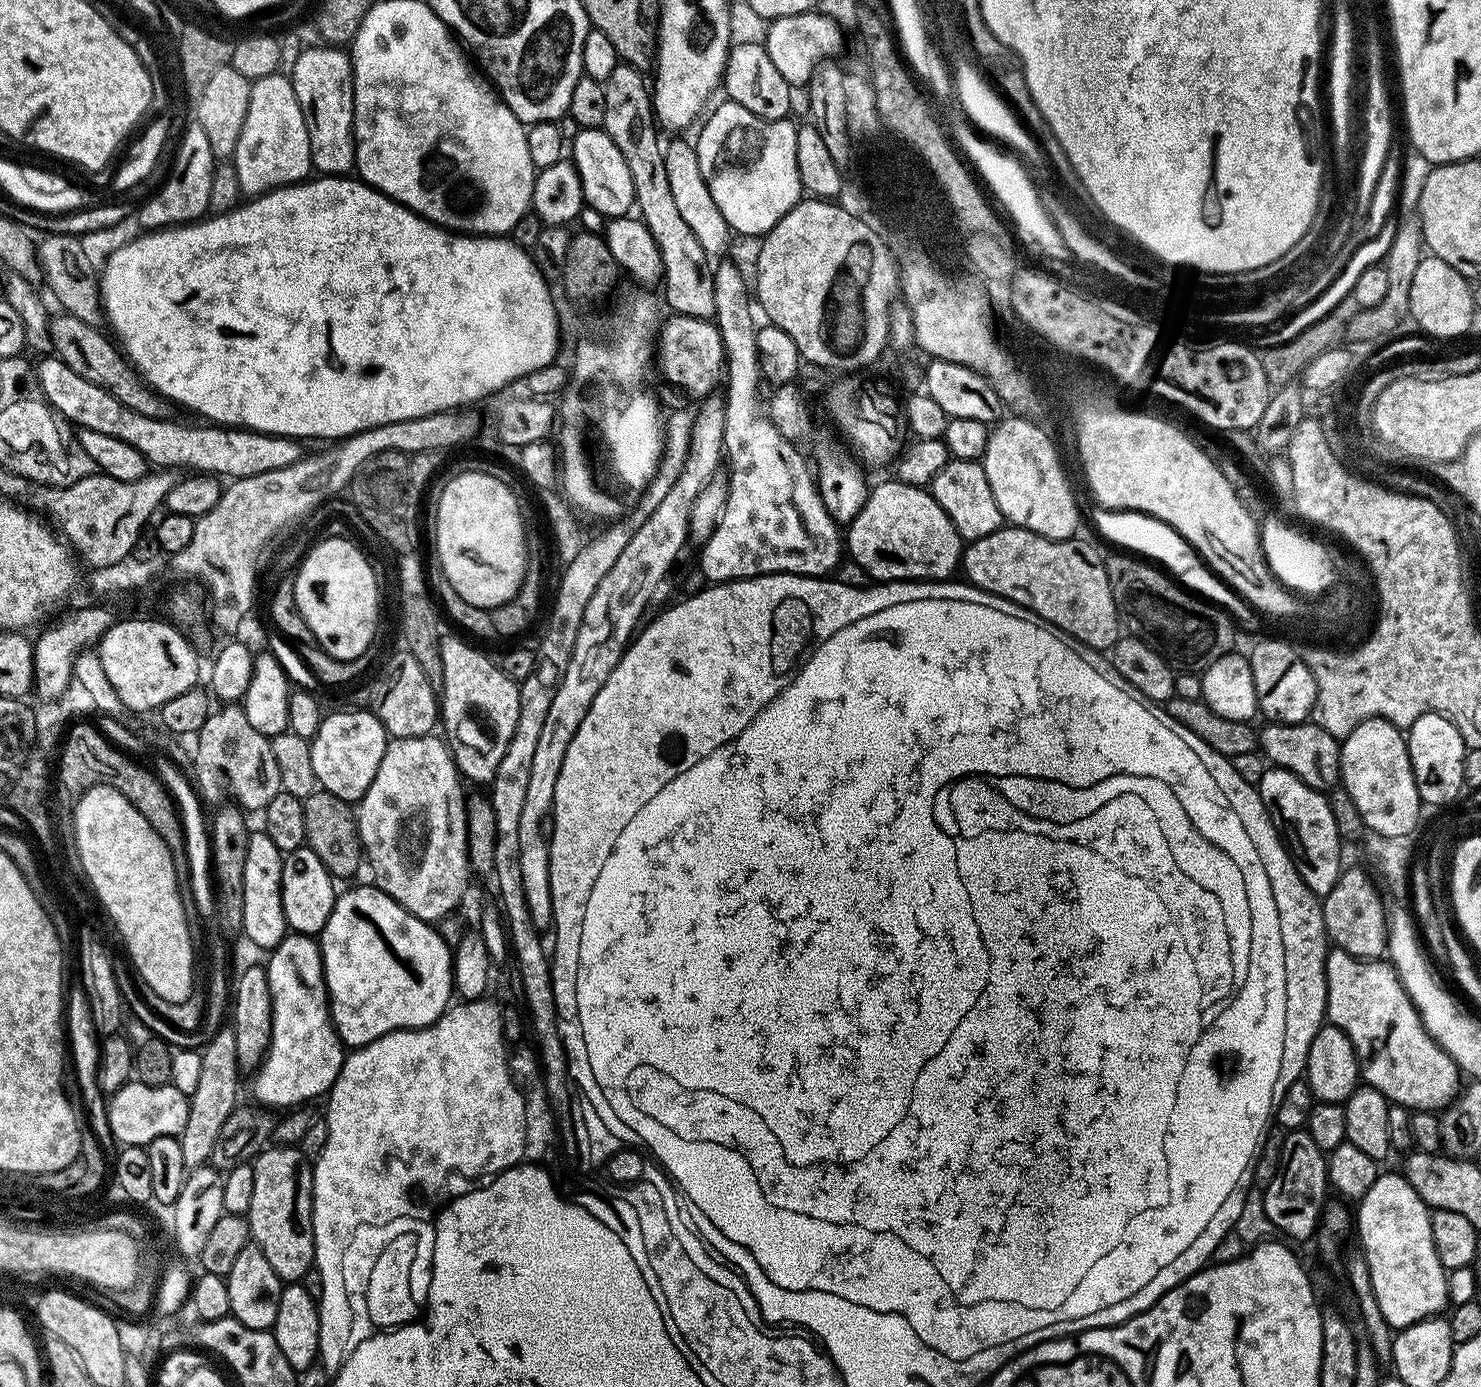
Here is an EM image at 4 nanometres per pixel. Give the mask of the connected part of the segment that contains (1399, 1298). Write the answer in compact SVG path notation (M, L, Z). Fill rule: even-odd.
M1385 1171L1374 1182L1374 1186L1366 1190L1357 1208L1360 1209L1355 1209L1354 1212L1354 1228L1357 1233L1360 1231L1358 1248L1364 1253L1370 1266L1370 1282L1378 1298L1382 1318L1386 1318L1389 1328L1399 1330L1419 1320L1427 1320L1429 1316L1441 1315L1450 1304L1449 1273L1438 1258L1438 1250L1434 1250L1434 1234L1430 1234L1432 1212L1414 1190L1414 1186L1410 1186L1404 1175L1396 1173L1395 1176L1394 1173Z

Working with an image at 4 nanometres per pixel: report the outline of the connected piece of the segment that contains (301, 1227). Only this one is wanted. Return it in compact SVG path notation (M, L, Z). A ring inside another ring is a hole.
M269 1146L256 1157L252 1169L254 1170L254 1194L250 1197L250 1210L246 1213L251 1243L258 1245L262 1250L262 1254L266 1254L266 1262L270 1262L270 1266L274 1266L274 1274L278 1274L278 1278L282 1282L303 1281L304 1275L313 1271L316 1262L316 1247L314 1246L314 1234L312 1233L312 1164L309 1157L305 1156L296 1146Z

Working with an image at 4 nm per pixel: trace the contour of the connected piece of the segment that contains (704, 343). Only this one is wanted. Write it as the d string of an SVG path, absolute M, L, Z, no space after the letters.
M669 315L665 324L658 328L658 339L654 352L658 357L660 372L680 392L707 398L717 391L716 383L721 383L726 372L724 343L719 328L711 319L703 316Z

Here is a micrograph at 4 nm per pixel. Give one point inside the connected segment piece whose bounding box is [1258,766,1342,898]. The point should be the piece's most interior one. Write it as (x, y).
(1301, 814)

